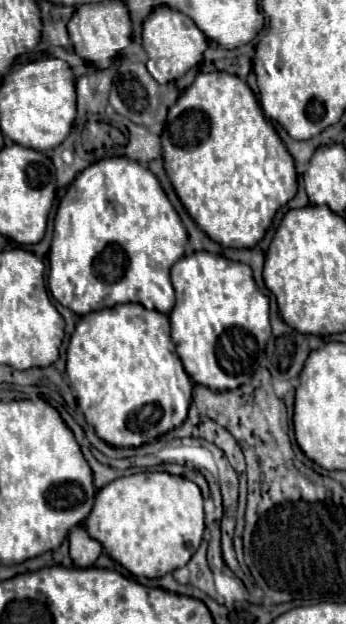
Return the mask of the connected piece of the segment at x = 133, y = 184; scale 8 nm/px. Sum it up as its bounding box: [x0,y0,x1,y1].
[49,156,187,316]

